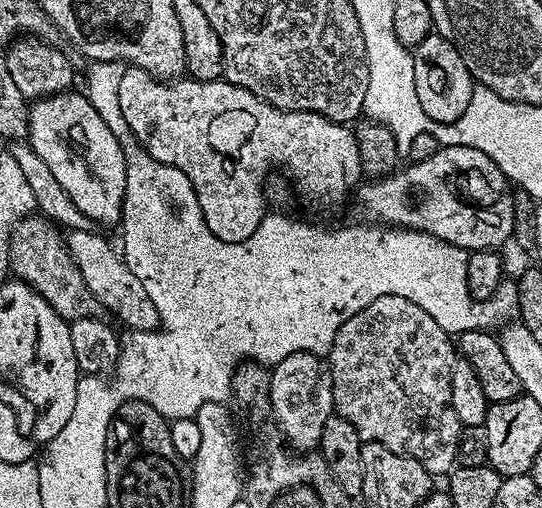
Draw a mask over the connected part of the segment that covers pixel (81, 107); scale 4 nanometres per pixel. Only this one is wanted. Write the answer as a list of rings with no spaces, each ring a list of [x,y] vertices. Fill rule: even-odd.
[[[66,91],[55,93],[52,97],[34,100],[28,106],[29,128],[27,144],[34,149],[43,162],[47,163],[59,186],[70,196],[71,202],[89,218],[90,222],[113,226],[120,220],[121,204],[125,198],[125,153],[121,150],[119,139],[111,135],[111,127],[92,106],[84,92]]]

